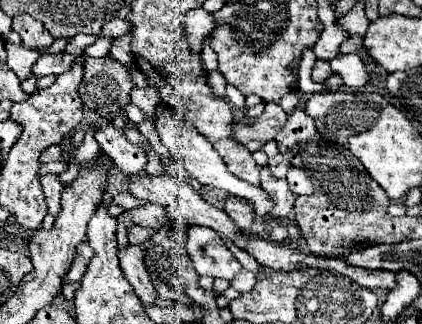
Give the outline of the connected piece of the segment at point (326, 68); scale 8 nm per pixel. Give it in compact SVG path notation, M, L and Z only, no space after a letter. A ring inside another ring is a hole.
M316 59L316 65L312 69L312 81L316 83L324 83L328 77L330 77L332 69L330 69L330 63L324 61L324 59Z

